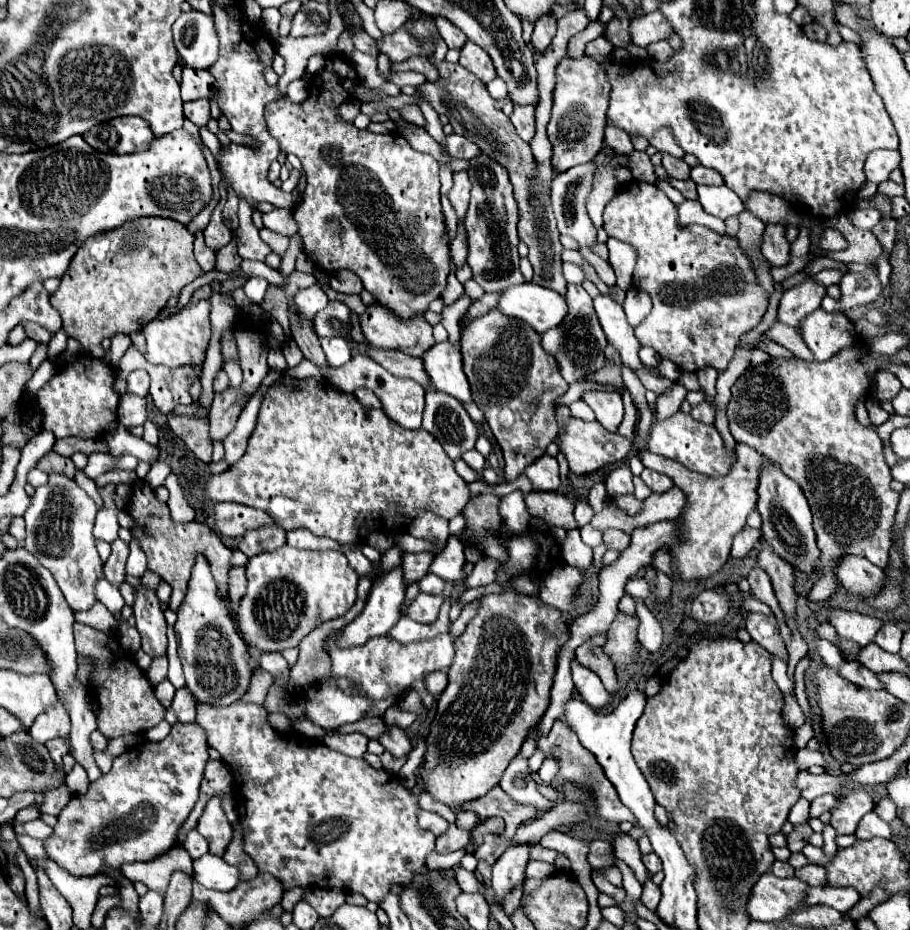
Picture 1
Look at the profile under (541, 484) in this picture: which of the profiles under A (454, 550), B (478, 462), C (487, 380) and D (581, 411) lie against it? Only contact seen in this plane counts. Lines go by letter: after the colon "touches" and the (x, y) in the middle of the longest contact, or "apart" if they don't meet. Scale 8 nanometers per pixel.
A: apart
B: apart
C: touches (533, 462)
D: apart

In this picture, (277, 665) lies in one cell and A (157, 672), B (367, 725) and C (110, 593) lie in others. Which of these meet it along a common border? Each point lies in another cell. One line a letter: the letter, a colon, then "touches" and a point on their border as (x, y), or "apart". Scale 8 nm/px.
A: apart
B: apart
C: apart

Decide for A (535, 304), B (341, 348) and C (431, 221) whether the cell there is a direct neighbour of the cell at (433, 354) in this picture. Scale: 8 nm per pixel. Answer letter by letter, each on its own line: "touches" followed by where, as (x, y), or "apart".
A: apart
B: apart
C: apart

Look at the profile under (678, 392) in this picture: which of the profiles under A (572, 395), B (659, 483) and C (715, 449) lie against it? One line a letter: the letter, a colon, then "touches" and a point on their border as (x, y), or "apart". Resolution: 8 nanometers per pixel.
A: apart
B: apart
C: touches (667, 418)

